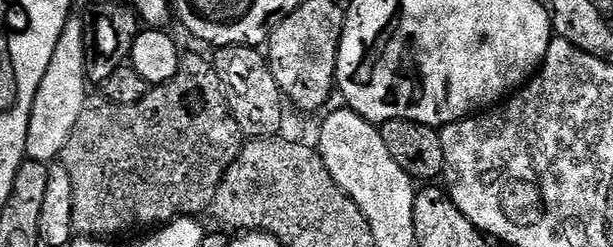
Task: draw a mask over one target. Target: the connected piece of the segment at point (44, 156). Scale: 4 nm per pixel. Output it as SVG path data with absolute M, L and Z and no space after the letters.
M83 37L60 39L58 49L50 61L50 69L46 69L46 77L42 77L42 85L38 85L38 93L34 97L30 129L26 137L27 158L51 164L63 156L66 141L70 141L70 133L74 133L78 117L82 117L84 102L90 98L88 90L90 84L86 73L86 41Z

